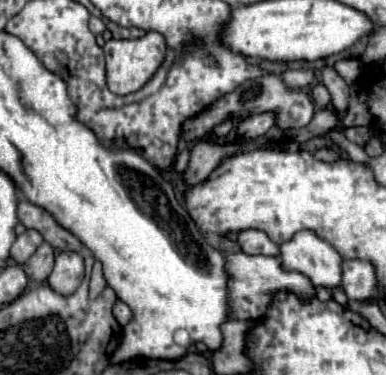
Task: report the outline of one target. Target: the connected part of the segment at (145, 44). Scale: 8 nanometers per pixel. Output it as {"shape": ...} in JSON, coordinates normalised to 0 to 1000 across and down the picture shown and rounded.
{"shape":[[[378,85],[368,101],[352,107],[280,107],[269,117],[275,144],[275,203],[280,203],[280,235],[295,251],[342,251],[363,240],[420,176],[430,155],[430,107],[409,85]]]}

